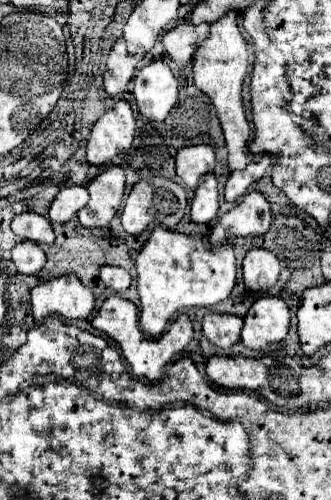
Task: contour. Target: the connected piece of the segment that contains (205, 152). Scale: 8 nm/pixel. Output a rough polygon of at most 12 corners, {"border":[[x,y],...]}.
{"border":[[211,145],[183,147],[177,175],[189,189],[215,167]]}

